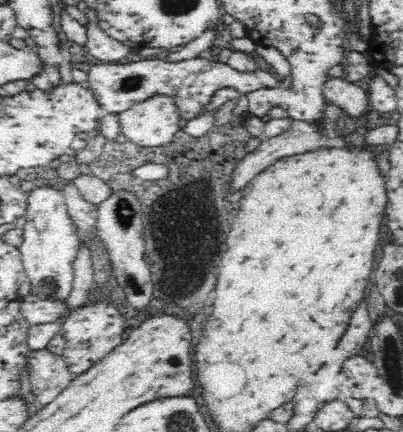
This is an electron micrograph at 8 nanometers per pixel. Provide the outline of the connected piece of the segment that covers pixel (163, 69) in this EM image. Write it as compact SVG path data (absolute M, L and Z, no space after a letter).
M195 57L183 61L170 62L164 59L148 58L127 64L108 64L100 62L92 65L87 72L86 86L93 92L99 107L107 113L123 113L152 95L168 95L178 105L183 123L199 116L209 108L218 89L232 88L241 93L256 89L275 89L283 85L273 74L261 69L252 72L238 72L228 63Z

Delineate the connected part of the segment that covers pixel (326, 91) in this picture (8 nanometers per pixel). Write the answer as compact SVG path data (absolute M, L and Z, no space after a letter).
M345 77L327 78L322 88L325 101L330 101L342 109L342 112L354 117L365 116L368 113L369 98L364 90Z

